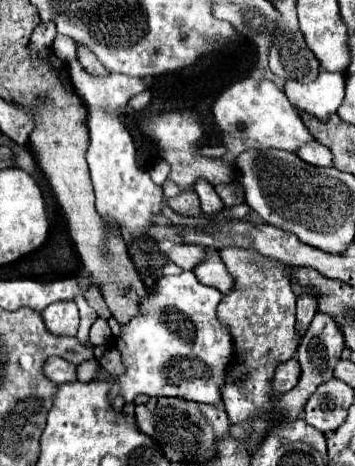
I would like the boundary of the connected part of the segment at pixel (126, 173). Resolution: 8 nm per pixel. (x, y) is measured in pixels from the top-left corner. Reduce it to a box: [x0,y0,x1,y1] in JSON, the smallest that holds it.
[68,60,166,238]

